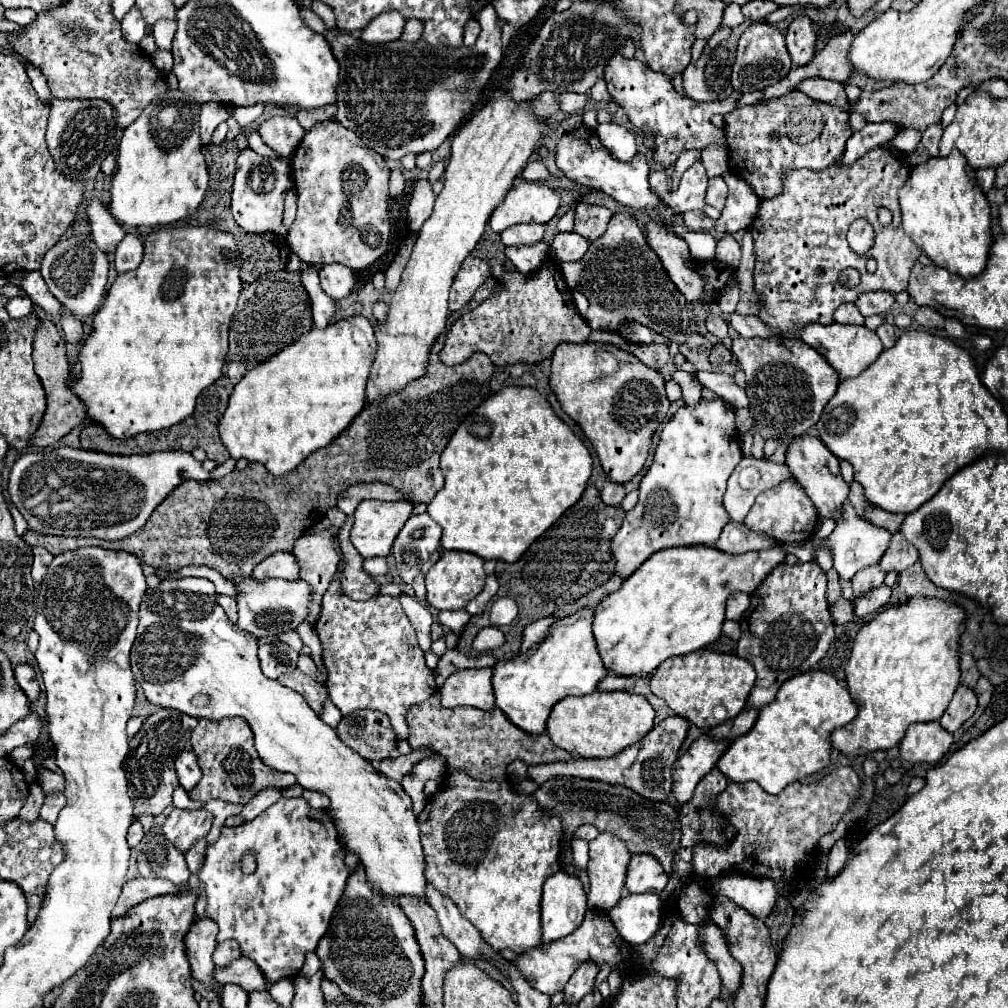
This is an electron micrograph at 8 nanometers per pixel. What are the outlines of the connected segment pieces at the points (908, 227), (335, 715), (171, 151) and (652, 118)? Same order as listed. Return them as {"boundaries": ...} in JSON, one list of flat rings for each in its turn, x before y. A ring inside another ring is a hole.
{"boundaries":[[[951,151,949,157,931,157,927,163,915,165,907,183,899,191,899,203,903,213,903,229,915,241,915,245,931,259,931,263,963,279,973,279,987,267,985,263,989,259,989,247,993,243,991,207,975,179,975,171,969,167,961,151]],[[327,691,327,701,323,703,325,707,321,709,321,719,329,725,329,727,337,727,337,723,339,723,339,719,341,719,341,713,337,711,337,707,335,707,335,703,331,701,331,697,329,697,329,691]],[[165,91,159,99,153,99,145,111,123,131,119,149,117,149,117,169,111,175,111,201,109,211,113,219,125,227,159,227,171,225,179,219,191,215,205,191,207,191,207,165,201,153,201,139,199,139,199,103,187,99,181,91]],[[613,55,611,57,611,63,607,63,605,67,605,81,607,81,607,89,611,93,611,97,623,107,623,111,627,113,629,121,643,133,651,133,653,135,653,141,655,141,655,147,653,147,653,161,659,163,663,169,671,167,679,153,683,153,685,149,705,149,707,145,721,145,729,151,727,147,727,135,721,127,715,127,711,123,711,117,713,113,723,113,723,109,735,109,735,99,739,97,739,93,733,93,729,99,725,101,719,101,719,103,691,103,691,99,679,95,671,83,671,79,667,75,661,75,661,73,655,73,651,71,645,63,637,61,637,59,625,59,623,55]]]}

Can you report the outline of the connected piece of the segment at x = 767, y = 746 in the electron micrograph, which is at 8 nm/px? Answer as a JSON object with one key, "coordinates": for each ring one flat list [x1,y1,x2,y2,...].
{"coordinates":[[809,671,803,675,795,675,783,683,775,701,769,703,767,707,763,707,763,711,759,711,759,717,757,717,753,729,729,743,727,751,717,761,717,769,723,775,727,775,727,779,731,779,731,781,739,781,739,783,757,781,767,793,779,795,789,783,799,781,807,775,813,775,829,765,831,731,851,723,855,715,857,715,857,707,851,699,849,691,845,687,841,687,833,675,827,675,823,671]]}

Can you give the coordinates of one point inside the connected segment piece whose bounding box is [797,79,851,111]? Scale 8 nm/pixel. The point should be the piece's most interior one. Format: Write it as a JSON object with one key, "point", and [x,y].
{"point":[819,90]}

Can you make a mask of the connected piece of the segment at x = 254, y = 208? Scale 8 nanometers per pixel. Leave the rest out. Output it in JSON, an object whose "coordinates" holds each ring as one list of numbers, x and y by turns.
{"coordinates":[[241,149,237,157,237,171,235,171,235,183,233,183,233,203,231,211,239,227,243,227,247,233,265,235,265,233,279,233,287,235,287,229,283,225,283,199,285,193,293,187,293,173,289,159,271,159,257,155,253,149]]}

